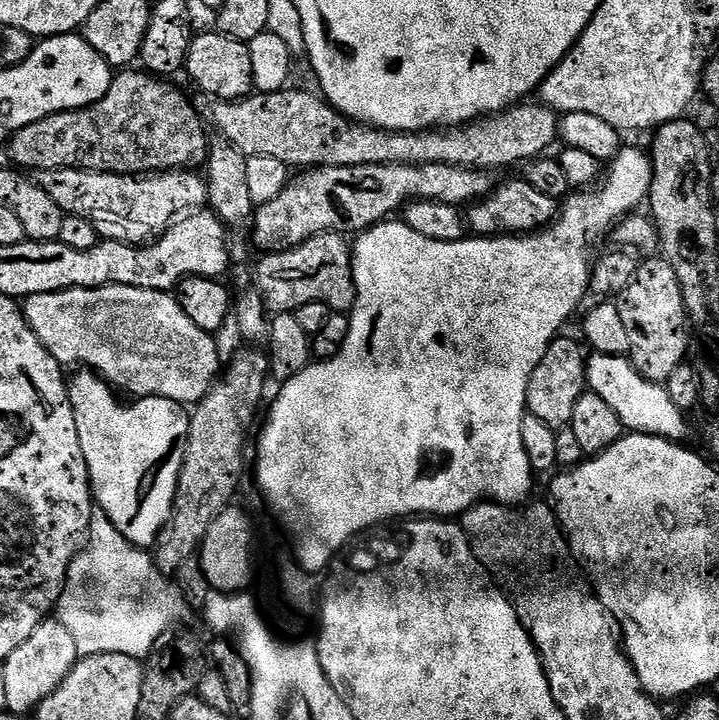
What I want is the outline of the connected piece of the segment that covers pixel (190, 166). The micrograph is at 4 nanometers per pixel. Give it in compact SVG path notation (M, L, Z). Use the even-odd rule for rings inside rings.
M124 70L113 75L110 90L98 102L72 112L56 112L30 126L22 126L7 141L12 151L13 165L21 169L89 168L103 172L147 174L173 170L196 170L208 159L210 136L204 133L204 124L196 108L164 78L157 78L143 70Z

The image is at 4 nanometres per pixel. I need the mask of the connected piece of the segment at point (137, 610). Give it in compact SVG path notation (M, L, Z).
M103 514L93 515L88 535L76 557L70 562L64 589L60 595L58 618L70 630L74 646L78 646L78 657L98 654L126 654L143 661L152 655L153 648L179 616L188 612L184 596L168 584L169 577L156 566L156 561L145 549L136 547L116 529L114 522Z

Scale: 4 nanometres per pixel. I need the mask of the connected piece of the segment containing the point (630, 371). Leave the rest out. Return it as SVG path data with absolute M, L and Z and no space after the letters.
M593 351L587 357L587 387L598 393L624 419L625 429L629 433L646 432L654 436L664 436L677 442L687 441L692 428L688 425L685 409L674 406L667 387L663 383L646 378L639 372L627 355L611 356L605 352Z

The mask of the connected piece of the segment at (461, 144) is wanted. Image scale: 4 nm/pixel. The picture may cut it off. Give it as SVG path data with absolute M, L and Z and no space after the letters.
M292 86L285 87L277 92L257 91L251 96L246 96L242 100L218 100L213 99L212 104L212 124L217 128L219 135L227 139L234 148L242 150L244 156L270 155L270 158L278 158L278 162L287 164L292 170L307 170L317 166L360 166L362 164L433 164L442 162L443 164L464 164L467 168L483 168L485 170L497 170L496 168L506 168L510 164L523 165L529 160L535 160L537 156L543 156L549 151L548 147L558 140L558 116L553 109L546 104L539 102L521 102L513 107L505 108L503 112L494 112L480 117L478 120L469 120L467 124L457 124L455 126L441 126L435 130L425 130L422 132L387 132L384 128L374 128L367 124L359 123L355 120L349 120L348 117L340 115L323 95L312 92L299 92Z

